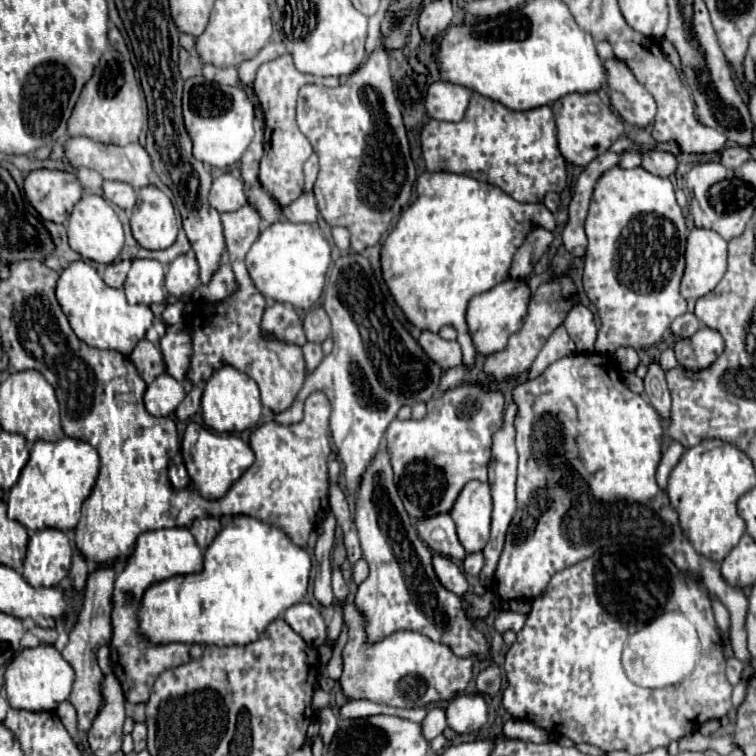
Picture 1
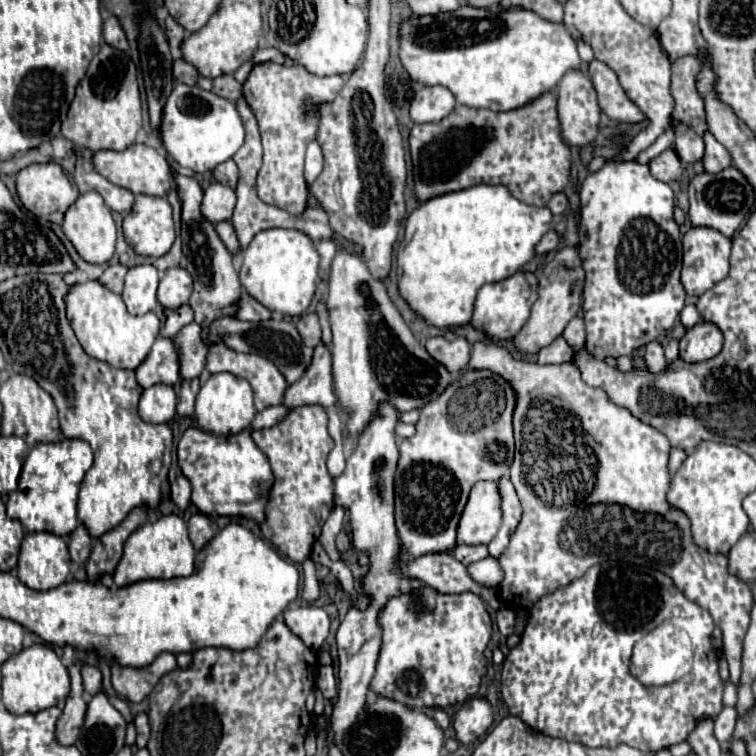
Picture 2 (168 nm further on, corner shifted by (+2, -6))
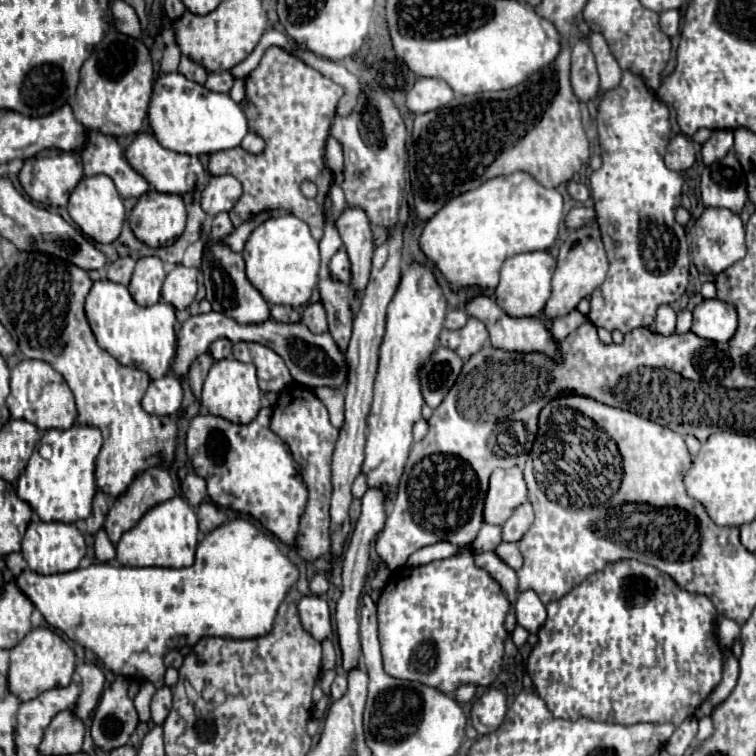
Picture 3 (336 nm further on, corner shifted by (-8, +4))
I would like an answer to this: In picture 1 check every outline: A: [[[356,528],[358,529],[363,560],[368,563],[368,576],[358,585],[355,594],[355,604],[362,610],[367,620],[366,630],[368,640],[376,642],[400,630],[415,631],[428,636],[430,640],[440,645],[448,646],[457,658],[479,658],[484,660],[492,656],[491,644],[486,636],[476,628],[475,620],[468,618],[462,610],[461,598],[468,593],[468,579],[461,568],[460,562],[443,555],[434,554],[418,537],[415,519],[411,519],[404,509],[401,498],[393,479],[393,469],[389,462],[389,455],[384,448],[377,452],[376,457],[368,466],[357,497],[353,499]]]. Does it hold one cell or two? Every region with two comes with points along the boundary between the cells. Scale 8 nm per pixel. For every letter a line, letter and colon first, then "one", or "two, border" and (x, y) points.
A: two, border (434, 554), (431, 557), (431, 563), (437, 579), (460, 598)

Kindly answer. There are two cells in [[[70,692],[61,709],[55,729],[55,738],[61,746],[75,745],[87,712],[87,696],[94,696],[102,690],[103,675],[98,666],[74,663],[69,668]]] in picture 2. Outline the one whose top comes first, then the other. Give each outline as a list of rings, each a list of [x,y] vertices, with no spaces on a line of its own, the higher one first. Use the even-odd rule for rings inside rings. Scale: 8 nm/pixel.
[[[74,663],[69,668],[71,682],[70,692],[61,709],[55,729],[55,738],[61,746],[75,745],[87,712],[87,696],[81,677],[81,665]]]
[[[81,666],[80,672],[86,696],[94,696],[101,692],[103,675],[98,666]]]

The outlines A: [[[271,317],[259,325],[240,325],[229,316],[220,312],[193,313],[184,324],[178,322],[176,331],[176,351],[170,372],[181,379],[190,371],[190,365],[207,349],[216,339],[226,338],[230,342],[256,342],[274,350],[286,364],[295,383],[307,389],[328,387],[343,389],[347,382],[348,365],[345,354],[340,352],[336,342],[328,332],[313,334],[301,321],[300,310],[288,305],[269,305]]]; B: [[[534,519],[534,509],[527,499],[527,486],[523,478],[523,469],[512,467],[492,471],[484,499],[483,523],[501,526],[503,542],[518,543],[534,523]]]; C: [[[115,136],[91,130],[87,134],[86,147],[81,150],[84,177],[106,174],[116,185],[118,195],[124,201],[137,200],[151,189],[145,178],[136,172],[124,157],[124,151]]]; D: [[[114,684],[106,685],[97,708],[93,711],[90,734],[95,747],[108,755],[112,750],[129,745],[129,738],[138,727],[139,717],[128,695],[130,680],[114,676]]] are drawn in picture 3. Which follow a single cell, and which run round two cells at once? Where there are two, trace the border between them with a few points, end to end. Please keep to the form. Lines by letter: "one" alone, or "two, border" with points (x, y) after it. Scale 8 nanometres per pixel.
A: two, border (271, 317), (279, 321), (300, 321)
B: two, border (527, 500), (518, 505), (501, 526)
C: one
D: one

